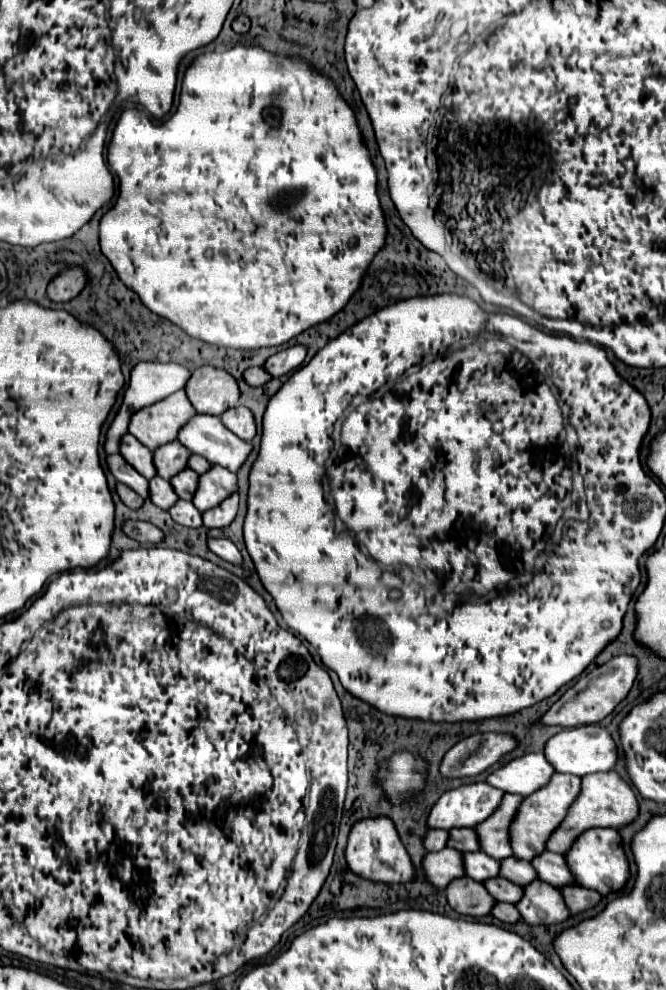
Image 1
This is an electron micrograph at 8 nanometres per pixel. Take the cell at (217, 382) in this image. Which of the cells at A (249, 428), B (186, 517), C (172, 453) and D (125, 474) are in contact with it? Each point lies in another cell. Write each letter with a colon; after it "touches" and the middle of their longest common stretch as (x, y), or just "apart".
A: touches (228, 409)
B: apart
C: apart
D: apart

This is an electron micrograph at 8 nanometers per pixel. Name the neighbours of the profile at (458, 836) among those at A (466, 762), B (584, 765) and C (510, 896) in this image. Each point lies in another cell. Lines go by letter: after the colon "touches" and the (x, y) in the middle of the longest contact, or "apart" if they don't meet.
A: apart
B: apart
C: apart

